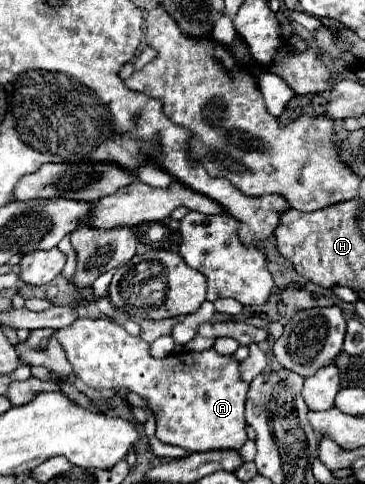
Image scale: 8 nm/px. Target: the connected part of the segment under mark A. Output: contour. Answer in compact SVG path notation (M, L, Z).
M80 318L76 324L56 332L56 340L64 346L72 372L84 384L94 390L128 388L130 392L142 396L148 408L156 416L156 438L166 444L186 448L188 452L204 450L238 450L246 442L246 420L244 404L248 394L248 384L240 376L240 362L234 356L222 356L214 348L202 352L182 352L164 358L154 358L150 354L150 344L140 336L130 336L122 326L112 320L92 320Z

